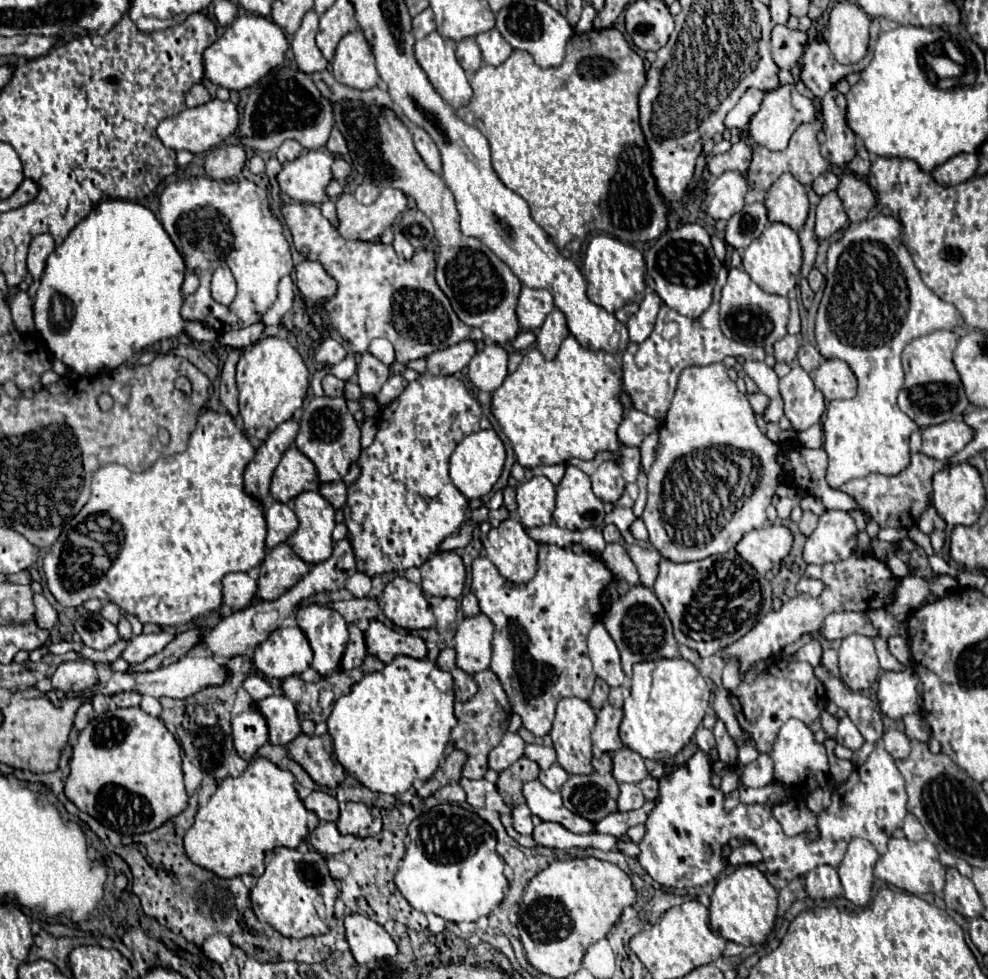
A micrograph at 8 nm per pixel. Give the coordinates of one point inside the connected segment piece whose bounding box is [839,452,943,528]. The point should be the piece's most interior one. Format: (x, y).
(898, 501)

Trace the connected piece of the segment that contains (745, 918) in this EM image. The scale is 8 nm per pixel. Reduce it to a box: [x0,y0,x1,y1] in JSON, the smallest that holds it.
[710,866,777,946]

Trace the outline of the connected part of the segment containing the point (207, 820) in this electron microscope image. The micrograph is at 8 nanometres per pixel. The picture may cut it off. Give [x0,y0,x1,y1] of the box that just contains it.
[185,752,319,878]

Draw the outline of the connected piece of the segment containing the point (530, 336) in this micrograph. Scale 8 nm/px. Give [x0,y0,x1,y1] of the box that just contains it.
[512,331,536,351]

